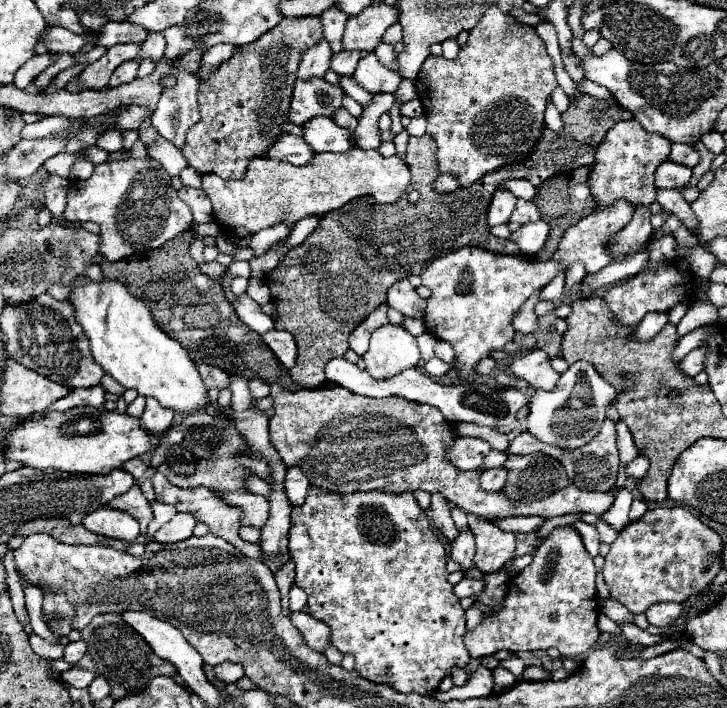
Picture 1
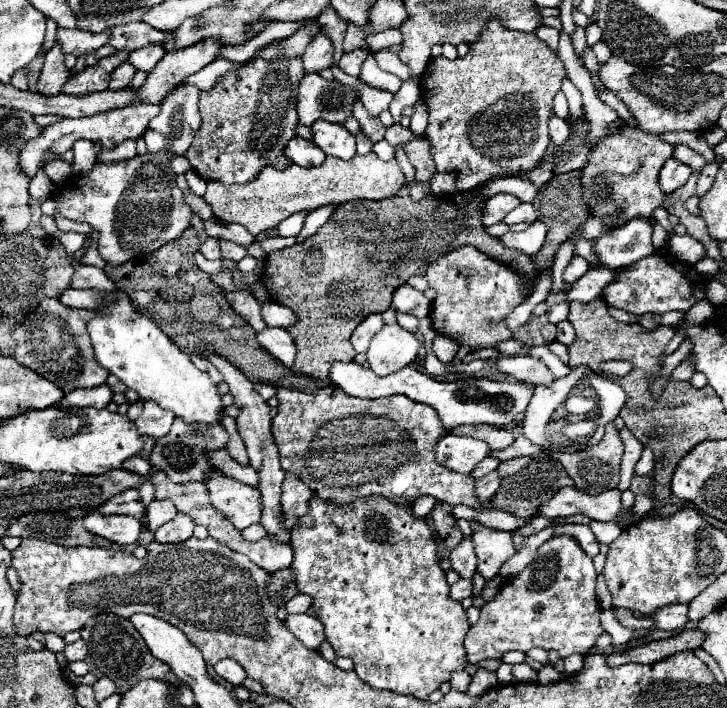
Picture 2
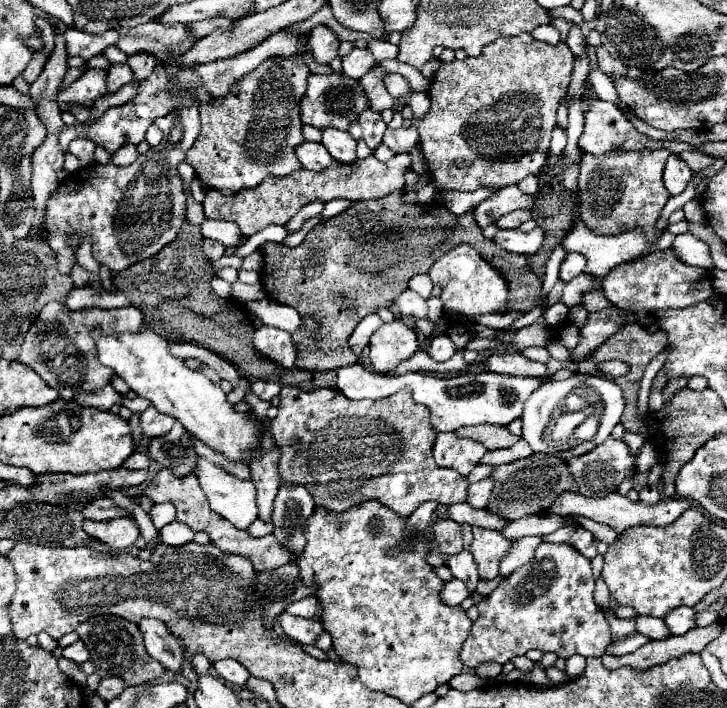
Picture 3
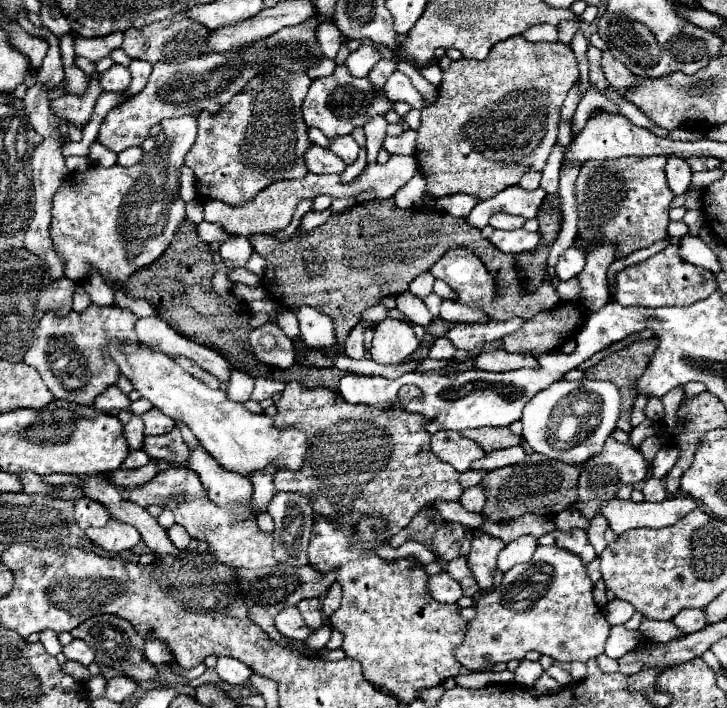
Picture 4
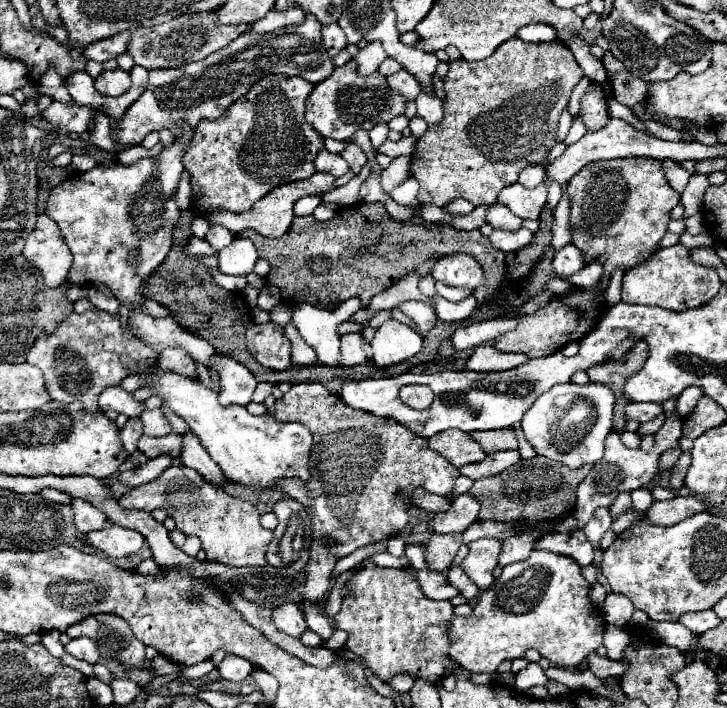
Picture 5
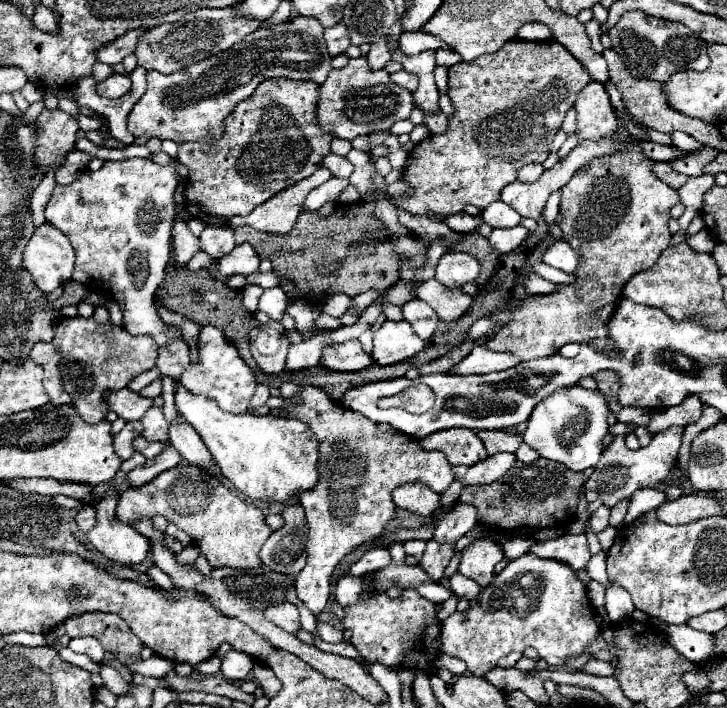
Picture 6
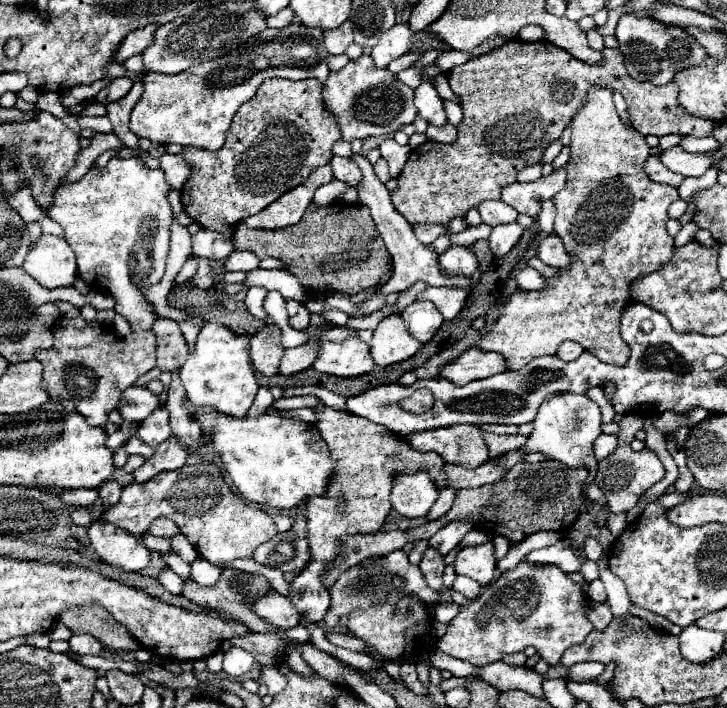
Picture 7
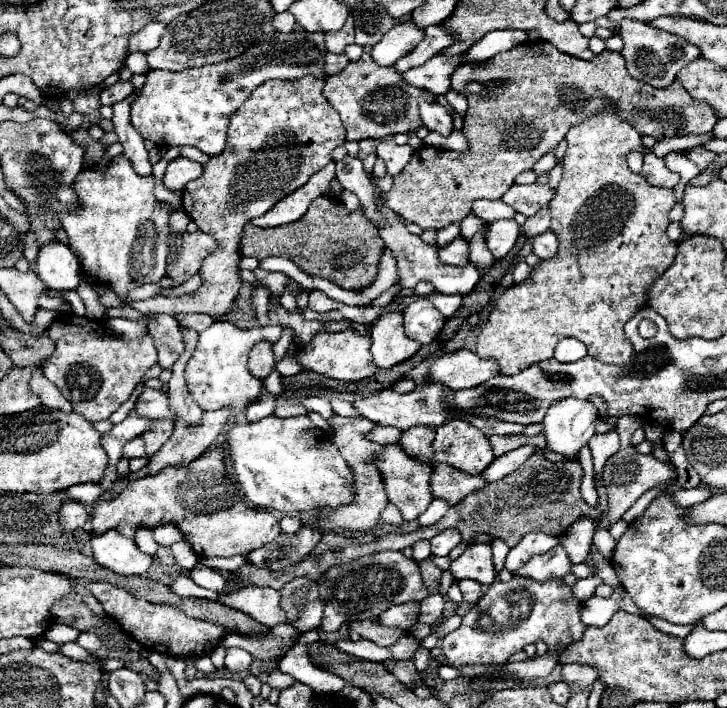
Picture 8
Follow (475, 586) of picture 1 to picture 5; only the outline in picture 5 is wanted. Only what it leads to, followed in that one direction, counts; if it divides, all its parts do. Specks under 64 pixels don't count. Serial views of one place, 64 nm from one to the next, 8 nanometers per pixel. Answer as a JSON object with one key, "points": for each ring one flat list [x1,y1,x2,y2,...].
{"points":[[416,570,414,576,416,576,424,596,428,596,430,600,452,600,454,596,458,596,456,588,452,588,452,584,448,584,448,580,442,572]]}

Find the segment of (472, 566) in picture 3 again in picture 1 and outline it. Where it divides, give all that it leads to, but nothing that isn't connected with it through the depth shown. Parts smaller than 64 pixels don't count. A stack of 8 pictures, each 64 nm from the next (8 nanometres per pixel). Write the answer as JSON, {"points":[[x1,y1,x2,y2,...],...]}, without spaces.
{"points":[[470,530,460,532,460,536,452,542,450,558,458,562,464,570,474,566,474,534]]}

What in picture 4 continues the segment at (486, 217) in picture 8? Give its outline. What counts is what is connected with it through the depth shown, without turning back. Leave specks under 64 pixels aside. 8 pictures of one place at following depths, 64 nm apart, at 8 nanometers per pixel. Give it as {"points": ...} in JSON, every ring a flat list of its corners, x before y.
{"points":[[496,212,492,214,490,218,490,226,496,228,496,230,518,230,524,226,524,218,522,216,512,216,512,214,506,214,506,212]]}

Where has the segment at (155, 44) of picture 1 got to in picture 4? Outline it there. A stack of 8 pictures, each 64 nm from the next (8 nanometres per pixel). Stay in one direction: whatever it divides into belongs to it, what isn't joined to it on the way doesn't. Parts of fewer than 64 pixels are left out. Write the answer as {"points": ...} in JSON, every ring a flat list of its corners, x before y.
{"points":[[132,60,132,64,128,68,130,68,130,74,132,74,132,82,130,82,128,92,122,98,122,102,132,98,134,94,138,94,146,86,146,80,148,80,148,76,152,72,152,64,144,64,144,60]]}

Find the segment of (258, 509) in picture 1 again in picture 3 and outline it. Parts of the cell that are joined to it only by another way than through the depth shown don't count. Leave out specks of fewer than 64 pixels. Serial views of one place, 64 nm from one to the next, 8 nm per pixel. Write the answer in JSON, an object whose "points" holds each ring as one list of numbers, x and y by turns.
{"points":[[198,458,194,474,210,506,236,528,244,530,258,518,256,488,252,480,240,480,206,458]]}

